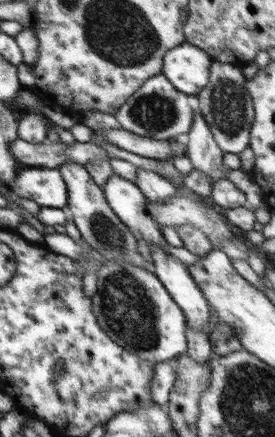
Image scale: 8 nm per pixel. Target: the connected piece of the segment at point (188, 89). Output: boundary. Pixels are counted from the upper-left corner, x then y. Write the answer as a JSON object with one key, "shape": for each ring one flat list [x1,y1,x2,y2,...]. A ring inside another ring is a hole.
{"shape":[[186,41,166,51,162,74,182,93,195,99,210,81,214,60,205,51]]}

